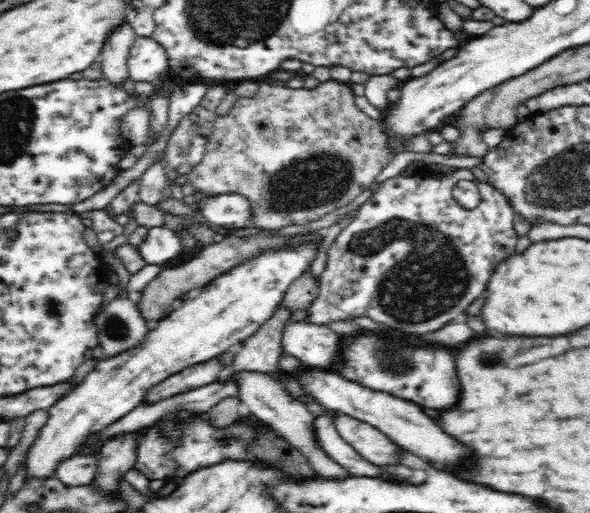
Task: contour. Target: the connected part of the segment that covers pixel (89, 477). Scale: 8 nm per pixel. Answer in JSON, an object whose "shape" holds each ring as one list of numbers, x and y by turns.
{"shape":[[77,453,56,469,56,477,67,486,89,485,97,474,98,458,89,453]]}

